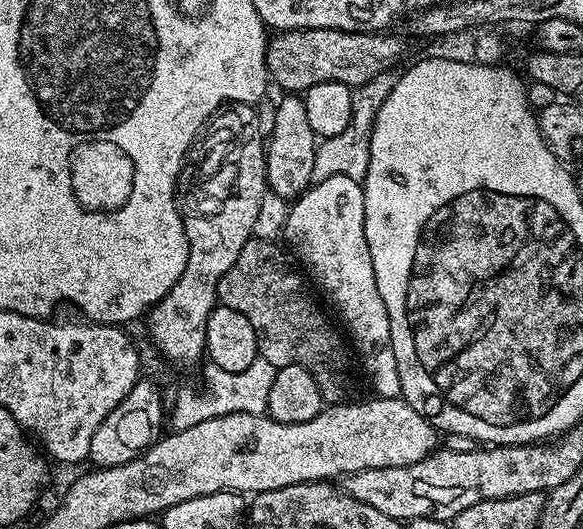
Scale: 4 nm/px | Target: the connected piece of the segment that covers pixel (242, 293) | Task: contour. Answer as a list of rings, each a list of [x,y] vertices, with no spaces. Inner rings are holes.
[[[253,237],[248,240],[242,253],[238,253],[238,261],[234,261],[222,281],[218,281],[216,297],[219,306],[238,309],[238,313],[242,313],[246,321],[254,325],[259,358],[270,361],[270,365],[277,369],[295,363],[302,365],[311,373],[314,381],[318,381],[321,391],[331,398],[333,395],[336,398],[333,400],[343,400],[344,387],[339,377],[332,375],[332,371],[340,371],[344,367],[340,335],[332,331],[332,323],[324,316],[323,309],[308,296],[304,288],[305,276],[295,266],[292,268],[288,264],[289,256],[285,248],[276,246],[280,245],[271,239]]]

